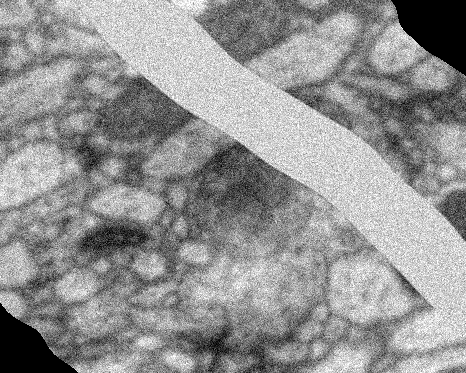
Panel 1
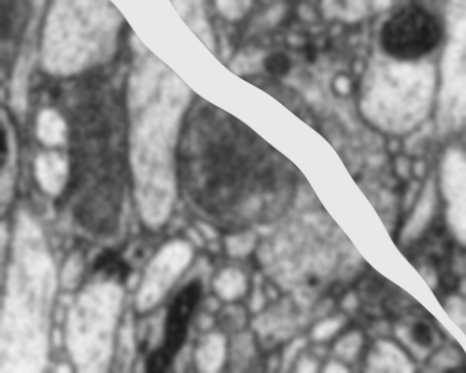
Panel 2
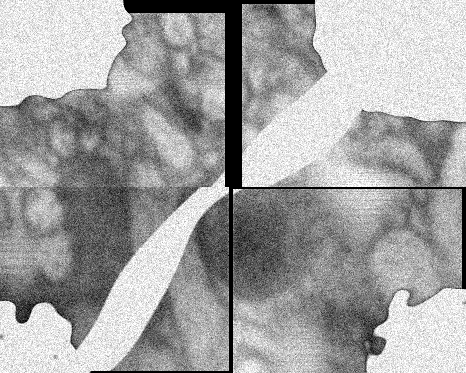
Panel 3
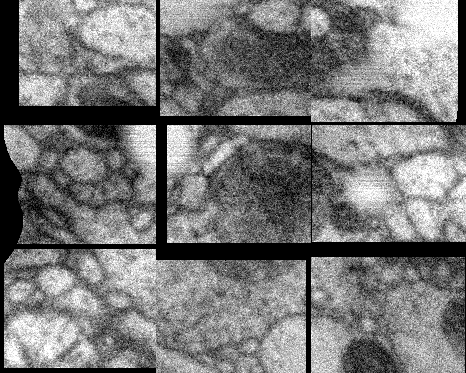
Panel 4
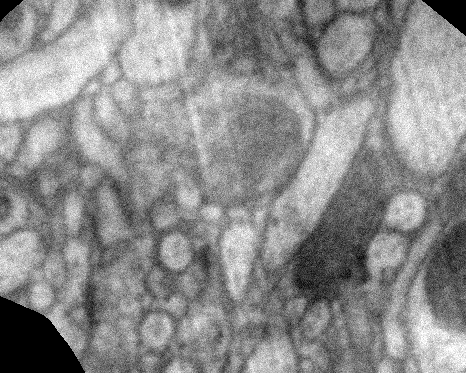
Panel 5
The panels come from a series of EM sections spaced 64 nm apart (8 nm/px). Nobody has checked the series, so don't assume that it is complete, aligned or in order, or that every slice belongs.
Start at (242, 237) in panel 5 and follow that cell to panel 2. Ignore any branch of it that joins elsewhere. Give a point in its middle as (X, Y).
(160, 274)

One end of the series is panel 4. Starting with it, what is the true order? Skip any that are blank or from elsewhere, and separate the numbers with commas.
4, 2, 1, 3, 5

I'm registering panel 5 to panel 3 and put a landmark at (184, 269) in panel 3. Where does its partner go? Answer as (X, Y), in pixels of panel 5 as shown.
(322, 168)

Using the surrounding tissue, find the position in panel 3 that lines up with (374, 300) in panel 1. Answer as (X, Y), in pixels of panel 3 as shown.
(433, 280)

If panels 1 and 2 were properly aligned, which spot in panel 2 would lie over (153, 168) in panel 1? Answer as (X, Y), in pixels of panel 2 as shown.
(152, 226)

